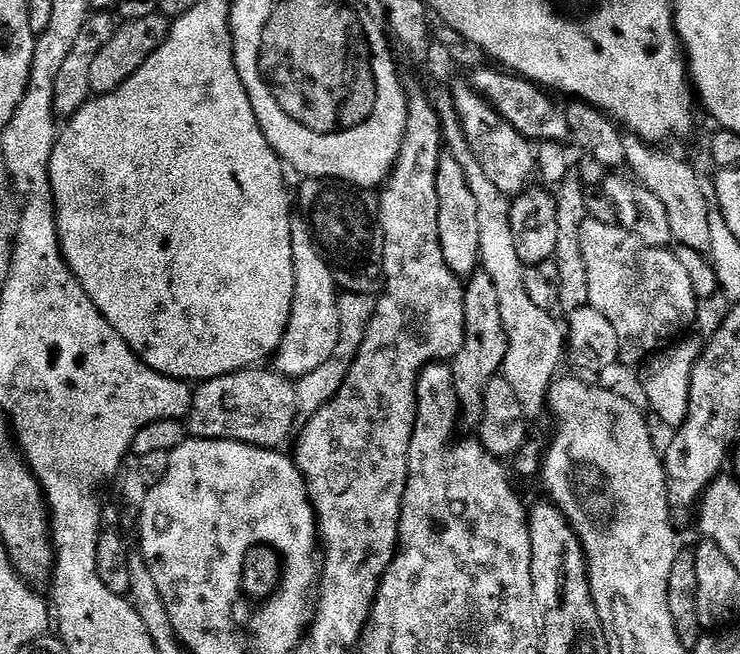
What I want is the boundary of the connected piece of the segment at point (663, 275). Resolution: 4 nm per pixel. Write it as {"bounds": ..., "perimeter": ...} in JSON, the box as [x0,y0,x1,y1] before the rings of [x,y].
{"bounds":[582,218,698,354],"perimeter":[[[589,218],[582,226],[582,254],[586,258],[588,304],[598,310],[598,314],[602,314],[602,318],[606,318],[610,326],[614,326],[614,334],[618,334],[618,338],[625,345],[633,344],[634,347],[648,352],[647,354],[652,354],[661,346],[675,341],[684,334],[679,332],[684,332],[691,326],[692,319],[696,316],[698,298],[675,251],[646,246],[634,234],[621,228],[619,223],[603,224]]]}

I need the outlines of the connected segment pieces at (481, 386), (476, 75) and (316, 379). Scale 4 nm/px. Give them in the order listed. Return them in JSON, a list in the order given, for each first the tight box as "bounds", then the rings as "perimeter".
[{"bounds":[452,270,508,421],"perimeter":[[[477,270],[464,284],[464,341],[462,350],[452,357],[454,390],[463,415],[479,421],[486,386],[503,369],[508,353],[506,326],[502,322],[502,306],[498,306],[498,291],[490,274]]]},{"bounds":[470,66,571,143],"perimeter":[[[483,66],[473,71],[470,82],[477,92],[482,93],[491,103],[492,108],[500,114],[516,130],[518,130],[530,142],[567,143],[571,139],[570,126],[565,109],[558,106],[554,99],[540,85],[523,76],[517,76],[494,66]]]},{"bounds":[295,292,376,422],"perimeter":[[[344,292],[343,295],[337,299],[337,304],[338,346],[334,346],[334,354],[330,354],[328,361],[322,366],[318,366],[318,370],[301,376],[295,381],[296,419],[300,422],[306,422],[314,414],[318,414],[318,410],[328,404],[334,394],[338,392],[342,386],[342,382],[348,377],[352,360],[358,354],[358,350],[362,346],[362,338],[364,337],[366,326],[370,322],[370,318],[376,309],[376,300],[373,299],[372,296],[367,296],[361,292]]]}]

